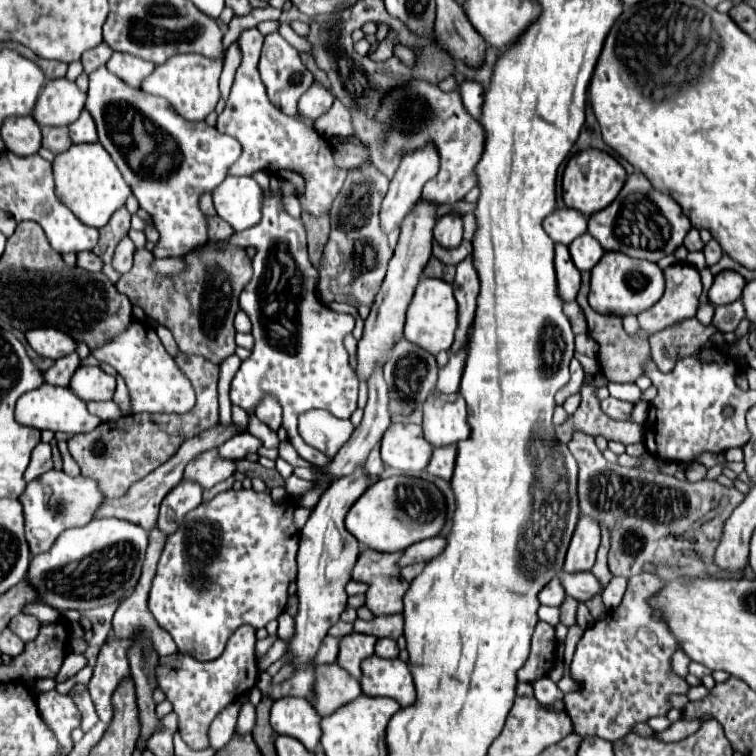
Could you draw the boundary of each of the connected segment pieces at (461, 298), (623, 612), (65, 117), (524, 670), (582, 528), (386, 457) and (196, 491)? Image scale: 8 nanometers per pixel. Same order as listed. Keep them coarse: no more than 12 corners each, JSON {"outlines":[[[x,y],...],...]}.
{"outlines":[[[473,255],[457,265],[453,281],[459,303],[459,329],[451,353],[465,343],[473,323],[479,277]],[[631,577],[577,643],[563,697],[575,735],[623,739],[667,715],[687,681],[649,605]],[[65,77],[47,81],[31,115],[41,127],[71,125],[85,93]],[[539,621],[531,655],[517,679],[533,683],[547,675],[555,661],[555,629]],[[581,517],[567,549],[567,573],[591,571],[599,525]],[[393,423],[381,457],[403,473],[423,471],[433,447],[419,425]],[[179,481],[163,499],[159,527],[171,535],[201,503],[195,481]]]}

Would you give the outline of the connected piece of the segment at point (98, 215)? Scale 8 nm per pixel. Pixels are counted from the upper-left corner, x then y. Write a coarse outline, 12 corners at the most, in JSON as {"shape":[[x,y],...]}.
{"shape":[[99,143],[53,159],[55,193],[103,227],[131,195]]}

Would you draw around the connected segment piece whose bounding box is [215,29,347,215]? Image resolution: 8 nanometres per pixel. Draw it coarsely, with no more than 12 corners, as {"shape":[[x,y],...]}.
{"shape":[[263,35],[243,61],[217,131],[241,143],[229,175],[291,181],[303,211],[331,209],[347,169],[313,127],[267,99]]}

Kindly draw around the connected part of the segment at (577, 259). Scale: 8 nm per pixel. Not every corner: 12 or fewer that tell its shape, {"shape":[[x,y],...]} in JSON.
{"shape":[[589,233],[569,245],[579,271],[599,263],[605,249]]}

